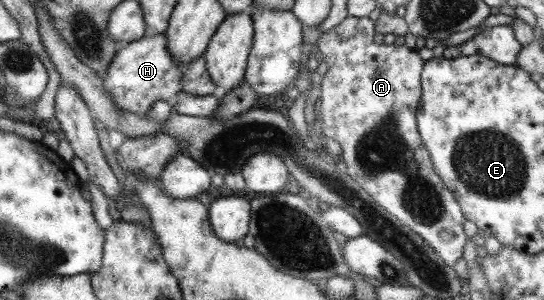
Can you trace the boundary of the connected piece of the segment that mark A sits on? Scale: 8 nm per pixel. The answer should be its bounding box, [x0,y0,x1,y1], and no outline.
[313,16,467,268]

